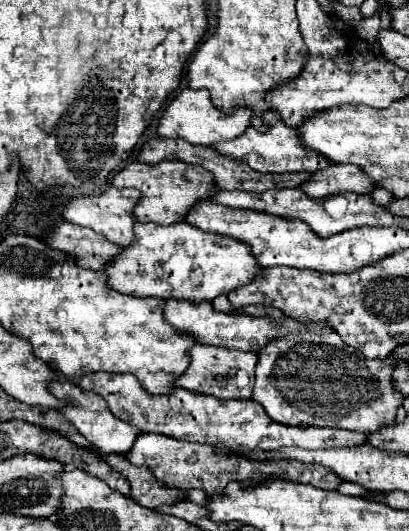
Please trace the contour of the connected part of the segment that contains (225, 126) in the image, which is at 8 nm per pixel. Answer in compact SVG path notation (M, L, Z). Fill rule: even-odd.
M187 88L181 90L177 98L165 106L165 114L159 120L157 132L163 138L183 138L193 146L213 146L217 142L225 142L241 136L251 126L251 118L253 118L253 110L247 110L247 106L235 106L233 114L225 114L213 106L207 90Z

